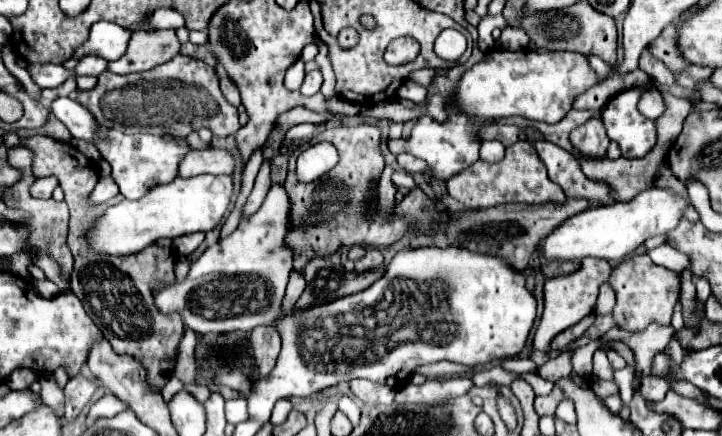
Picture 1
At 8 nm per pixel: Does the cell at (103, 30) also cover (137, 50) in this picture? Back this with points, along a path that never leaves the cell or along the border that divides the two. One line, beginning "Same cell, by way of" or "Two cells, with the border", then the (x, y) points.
Two cells, with the border (109, 62), (116, 61), (116, 59), (120, 59), (120, 57), (122, 57), (122, 55), (126, 53), (134, 29)

